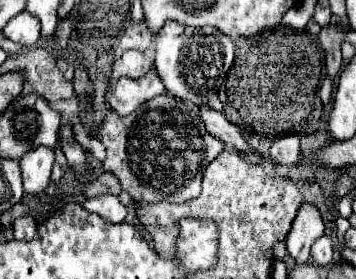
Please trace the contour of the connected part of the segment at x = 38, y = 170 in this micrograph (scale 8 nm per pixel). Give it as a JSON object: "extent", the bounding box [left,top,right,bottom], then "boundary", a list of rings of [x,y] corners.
{"extent":[20,148,54,194],"boundary":[[[34,148],[32,152],[26,152],[20,160],[20,172],[24,182],[24,192],[38,194],[44,192],[50,182],[50,172],[54,166],[54,148]]]}

